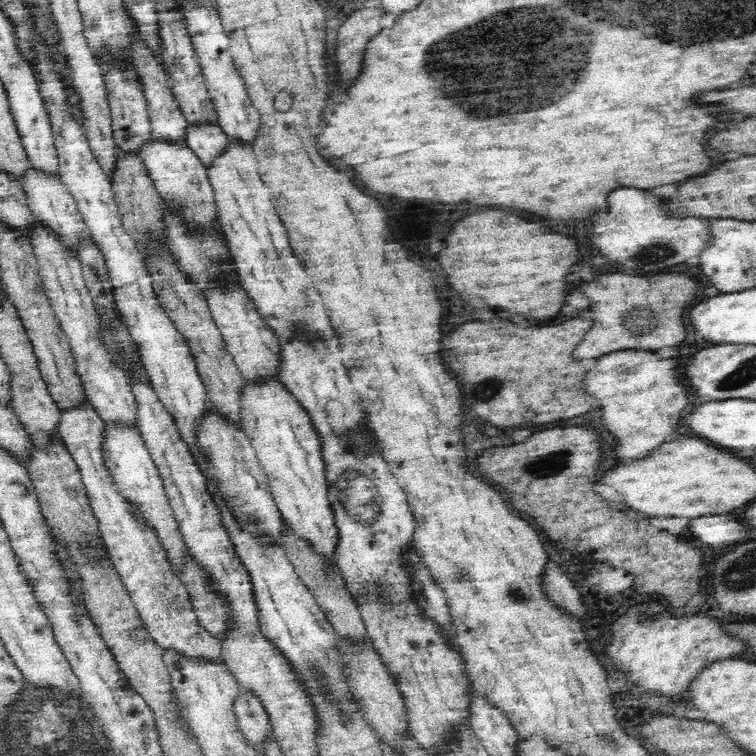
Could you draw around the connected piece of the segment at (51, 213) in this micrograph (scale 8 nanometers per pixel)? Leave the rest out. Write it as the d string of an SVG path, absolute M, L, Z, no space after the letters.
M29 162L26 170L20 174L18 179L26 191L27 203L31 212L33 212L33 216L41 218L47 226L51 226L54 230L57 230L63 241L74 251L74 240L76 240L78 232L87 230L87 226L82 221L80 212L76 208L76 201L72 193L59 173L51 172L51 170L47 172L47 170L36 168Z

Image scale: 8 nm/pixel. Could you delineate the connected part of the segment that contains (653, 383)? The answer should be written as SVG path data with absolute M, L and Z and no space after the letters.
M618 350L596 358L596 364L586 372L580 382L582 390L598 402L602 412L602 428L610 436L610 456L614 460L634 460L648 454L652 448L666 440L674 440L680 418L688 412L690 404L686 390L680 384L678 362L658 360L650 352Z

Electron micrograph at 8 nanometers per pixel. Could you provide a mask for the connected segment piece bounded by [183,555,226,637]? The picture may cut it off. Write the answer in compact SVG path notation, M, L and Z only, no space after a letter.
M188 555L187 565L183 572L183 582L187 584L187 590L191 595L191 603L196 612L197 621L215 637L220 636L220 632L226 626L224 603L214 593L208 593L208 587L204 587L202 578L204 578L204 573L200 573L196 569L196 563Z

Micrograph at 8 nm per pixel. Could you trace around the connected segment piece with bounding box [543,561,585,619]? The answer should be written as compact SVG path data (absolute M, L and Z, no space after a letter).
M548 561L547 571L543 579L544 590L547 595L581 619L585 614L585 607L581 603L580 595L572 581L566 577L554 561Z

